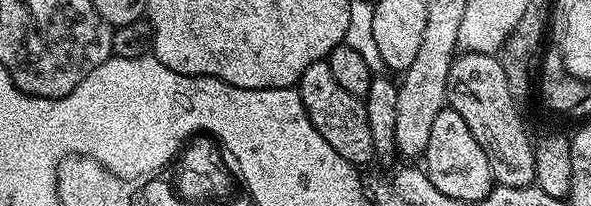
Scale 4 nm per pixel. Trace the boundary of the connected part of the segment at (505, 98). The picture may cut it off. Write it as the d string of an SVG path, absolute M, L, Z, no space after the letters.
M461 52L454 56L451 70L447 74L445 99L448 107L455 110L455 114L463 117L471 134L475 134L475 142L483 146L483 154L487 154L487 162L491 166L494 181L500 186L519 186L528 188L535 178L535 158L533 157L534 141L529 140L525 133L525 124L517 113L519 104L513 100L507 86L507 76L504 73L500 59L487 52Z

